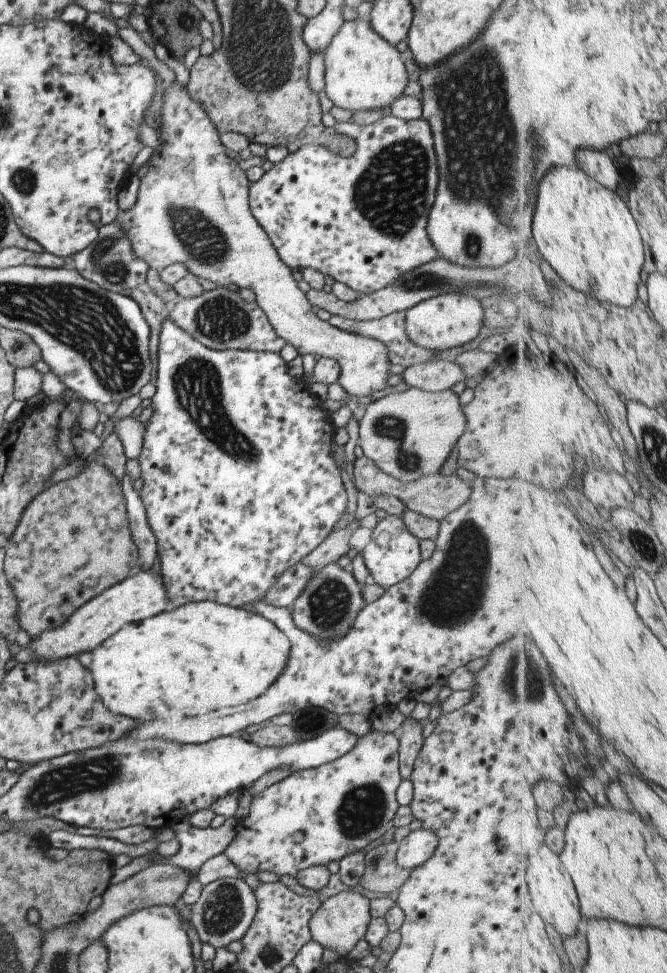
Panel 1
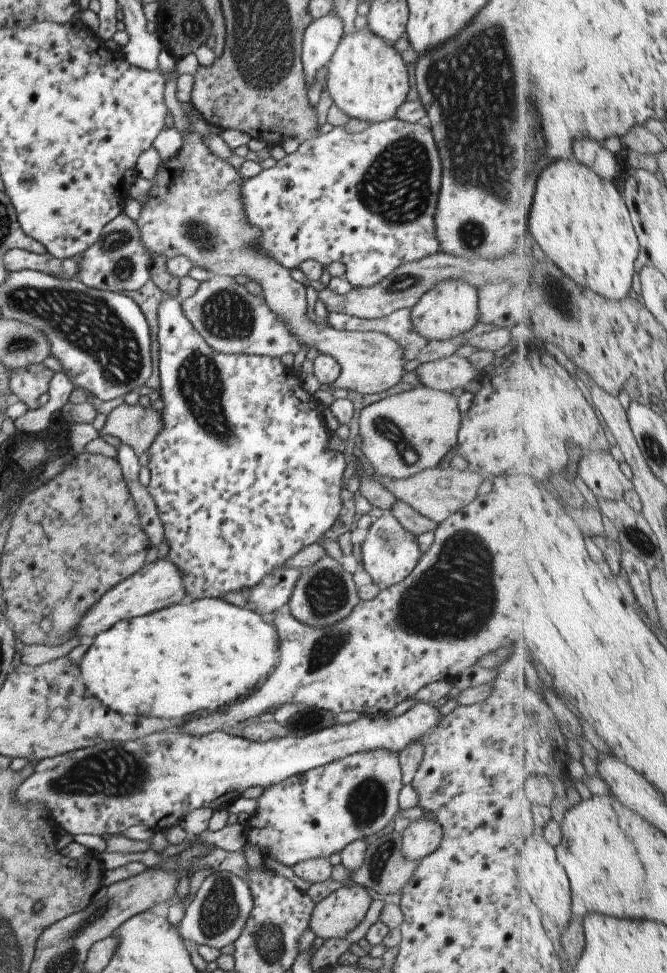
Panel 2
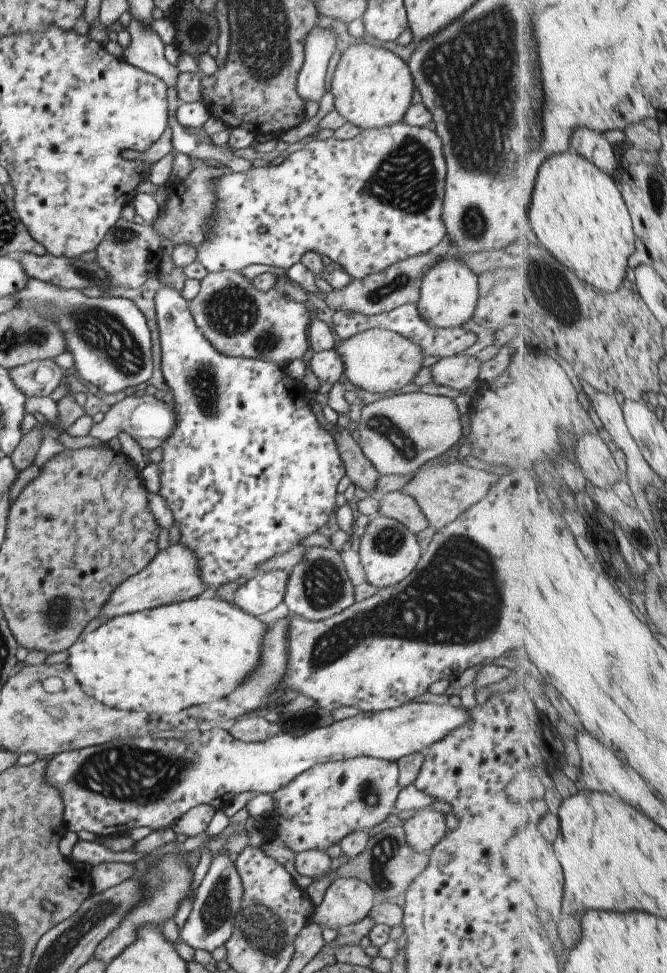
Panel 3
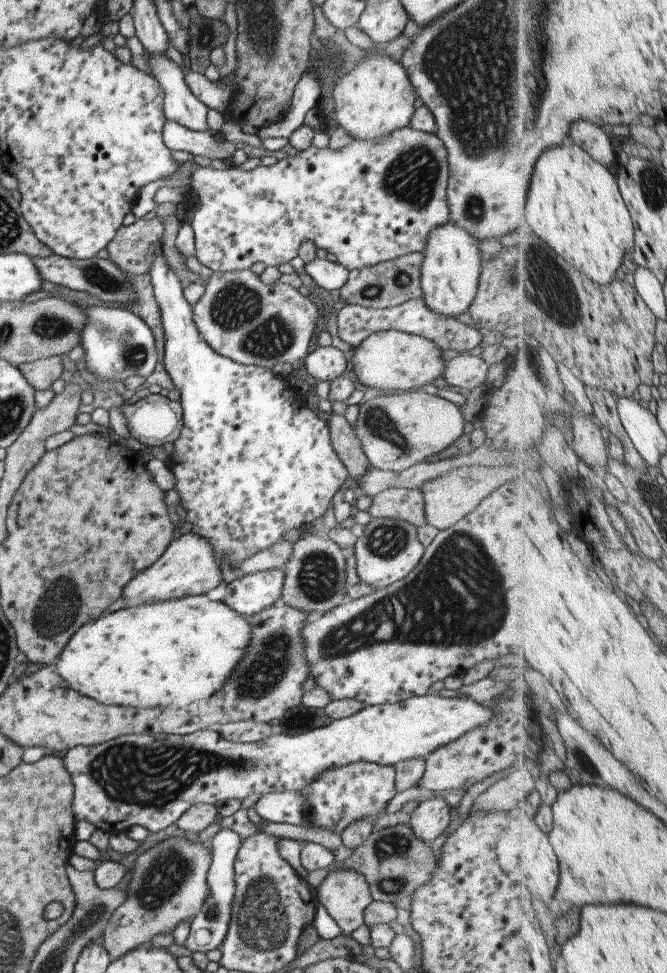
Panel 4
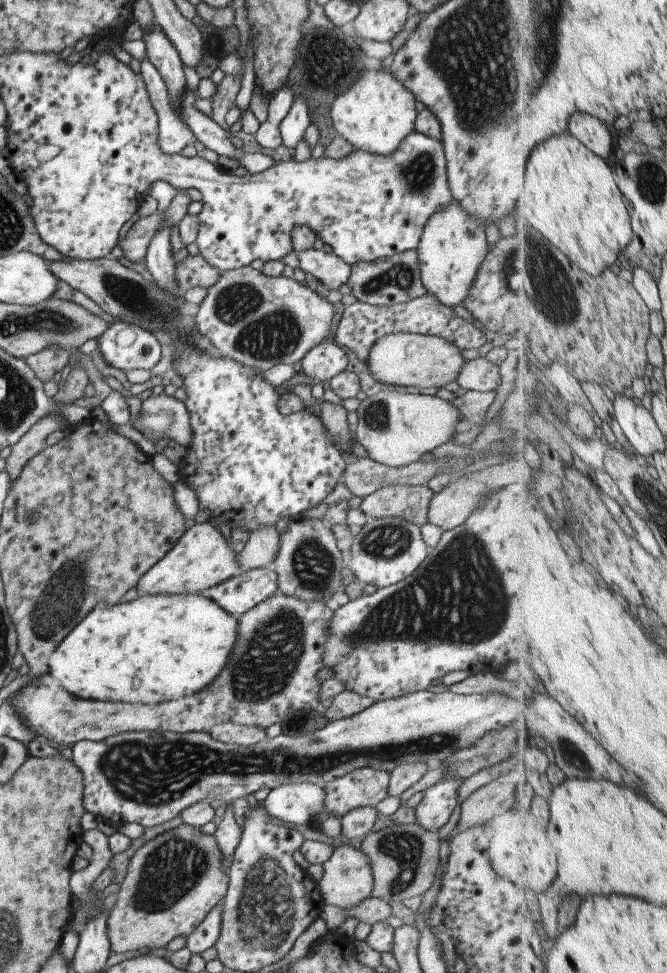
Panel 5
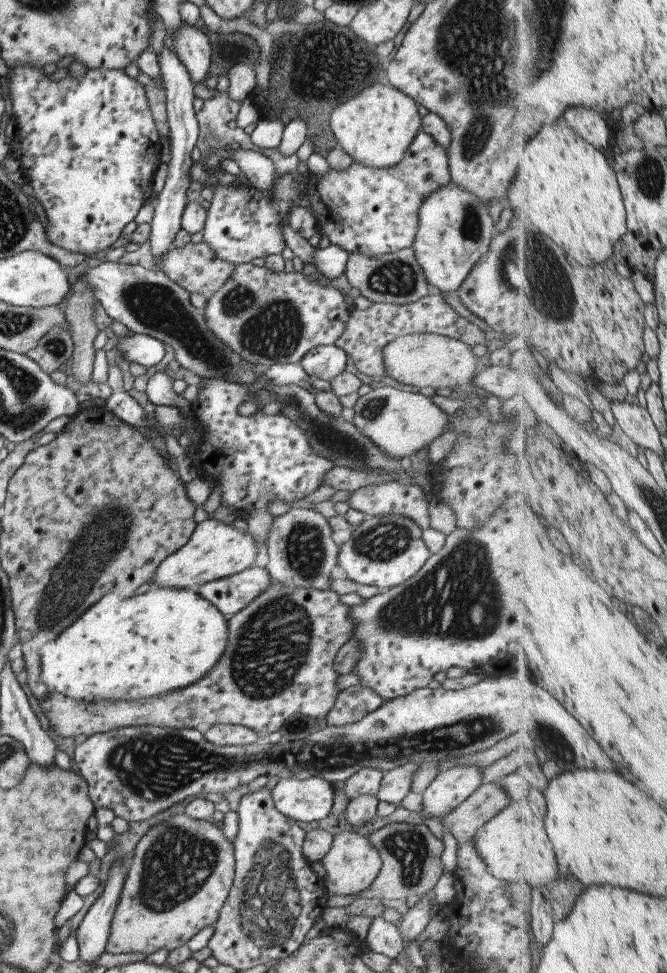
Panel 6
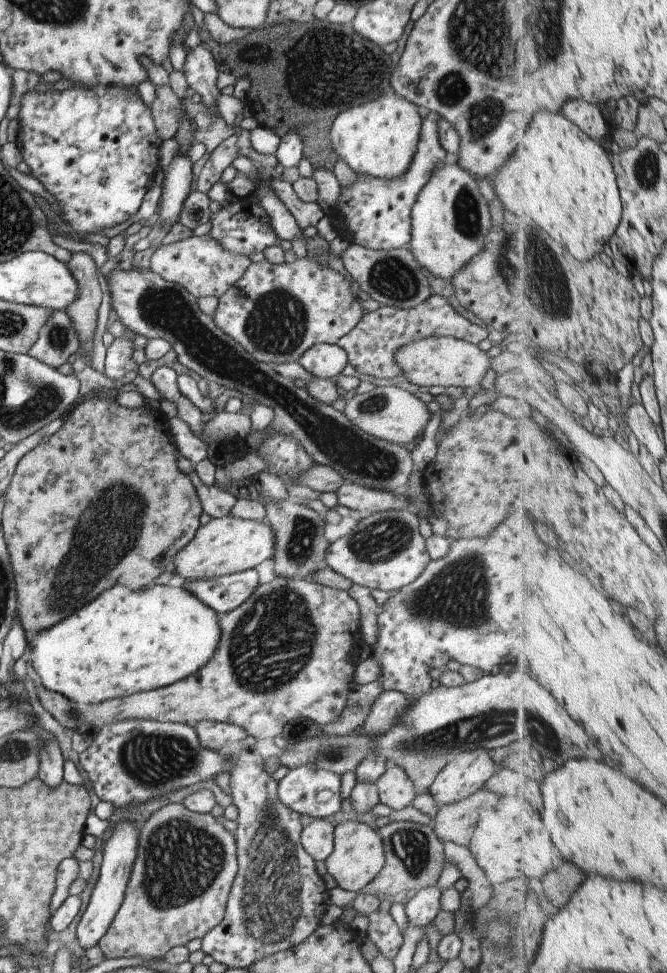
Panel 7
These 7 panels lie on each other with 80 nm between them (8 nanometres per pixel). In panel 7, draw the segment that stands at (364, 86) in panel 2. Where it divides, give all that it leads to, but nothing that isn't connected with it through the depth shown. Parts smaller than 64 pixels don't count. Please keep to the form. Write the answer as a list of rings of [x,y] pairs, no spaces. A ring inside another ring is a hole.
[[[393,91],[339,112],[331,124],[331,142],[339,159],[357,175],[396,179],[411,164],[421,133],[416,105]]]

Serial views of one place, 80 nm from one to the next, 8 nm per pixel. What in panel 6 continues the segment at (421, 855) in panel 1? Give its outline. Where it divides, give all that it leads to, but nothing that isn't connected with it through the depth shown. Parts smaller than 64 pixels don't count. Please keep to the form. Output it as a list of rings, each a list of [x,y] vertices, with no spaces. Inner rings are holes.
[[[457,766],[436,774],[433,780],[421,793],[421,810],[424,818],[437,818],[441,822],[458,804],[461,804],[479,785],[480,770],[475,766]]]

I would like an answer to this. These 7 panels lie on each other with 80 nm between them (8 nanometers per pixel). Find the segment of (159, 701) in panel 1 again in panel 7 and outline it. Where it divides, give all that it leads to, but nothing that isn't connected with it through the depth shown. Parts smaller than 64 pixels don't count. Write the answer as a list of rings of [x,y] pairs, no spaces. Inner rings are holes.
[[[116,584],[70,617],[38,633],[20,658],[27,663],[29,673],[41,686],[74,703],[92,705],[182,681],[213,656],[219,639],[220,628],[215,611],[199,602],[183,586],[153,586],[139,592]]]

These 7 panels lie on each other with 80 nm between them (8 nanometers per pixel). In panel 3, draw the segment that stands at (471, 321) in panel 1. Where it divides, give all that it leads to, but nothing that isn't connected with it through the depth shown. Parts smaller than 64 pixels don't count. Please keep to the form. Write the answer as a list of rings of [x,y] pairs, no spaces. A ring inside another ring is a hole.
[[[447,237],[444,238],[447,248],[441,254],[436,264],[428,269],[420,282],[420,295],[414,305],[421,320],[430,327],[446,329],[459,327],[463,322],[472,318],[478,297],[478,279],[475,272],[471,272],[460,260],[463,253]]]

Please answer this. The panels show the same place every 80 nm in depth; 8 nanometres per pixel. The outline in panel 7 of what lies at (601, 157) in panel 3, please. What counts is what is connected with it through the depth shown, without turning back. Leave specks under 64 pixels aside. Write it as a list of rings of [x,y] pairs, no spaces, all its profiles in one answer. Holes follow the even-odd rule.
[[[571,100],[565,104],[563,112],[593,140],[600,141],[609,134],[607,120],[597,105],[583,100]]]

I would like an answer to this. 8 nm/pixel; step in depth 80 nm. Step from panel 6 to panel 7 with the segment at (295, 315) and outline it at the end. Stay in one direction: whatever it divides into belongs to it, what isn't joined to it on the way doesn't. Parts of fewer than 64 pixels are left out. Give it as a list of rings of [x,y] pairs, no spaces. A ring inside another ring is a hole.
[[[305,256],[290,264],[269,264],[269,261],[252,262],[245,272],[229,286],[228,290],[216,298],[211,320],[221,333],[225,333],[256,361],[275,363],[295,363],[310,346],[319,343],[335,345],[362,317],[362,309],[356,294],[351,293],[349,282],[330,270],[310,262]]]

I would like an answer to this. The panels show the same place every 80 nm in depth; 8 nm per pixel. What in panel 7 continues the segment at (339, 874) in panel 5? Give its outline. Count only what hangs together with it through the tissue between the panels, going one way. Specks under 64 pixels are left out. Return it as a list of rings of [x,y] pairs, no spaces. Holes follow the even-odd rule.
[[[340,819],[333,829],[333,848],[324,860],[325,870],[343,890],[357,891],[374,879],[384,865],[381,839],[376,830],[368,828],[355,819]]]

